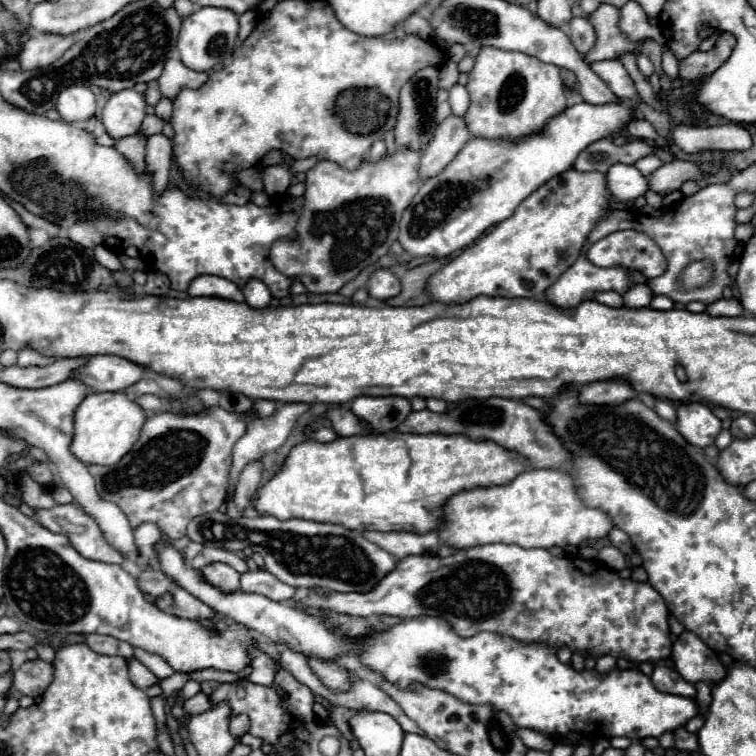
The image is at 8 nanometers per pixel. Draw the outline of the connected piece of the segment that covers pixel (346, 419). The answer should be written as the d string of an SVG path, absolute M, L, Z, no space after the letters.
M335 407L335 409L329 409L325 413L327 419L331 419L333 423L333 429L339 437L351 437L351 435L361 435L363 431L367 433L369 429L365 427L365 423L361 423L349 409L341 409L341 407Z

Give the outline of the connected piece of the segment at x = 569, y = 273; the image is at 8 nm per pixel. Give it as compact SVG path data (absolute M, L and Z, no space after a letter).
M581 251L577 261L547 289L547 297L553 305L575 307L583 299L591 299L597 291L617 291L623 295L629 289L623 281L627 281L627 275L623 279L613 269L593 265L587 261L585 251Z

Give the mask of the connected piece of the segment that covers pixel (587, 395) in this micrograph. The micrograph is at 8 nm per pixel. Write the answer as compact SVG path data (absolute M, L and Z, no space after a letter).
M595 381L579 389L583 405L621 405L633 399L633 389L625 381Z

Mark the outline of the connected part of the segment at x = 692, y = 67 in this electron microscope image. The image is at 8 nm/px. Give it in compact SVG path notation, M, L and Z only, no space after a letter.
M723 33L723 37L717 39L715 49L711 49L709 53L691 53L687 59L683 59L679 63L679 77L685 83L695 83L703 77L709 77L709 73L715 73L727 59L729 53L733 51L737 39L731 33Z

